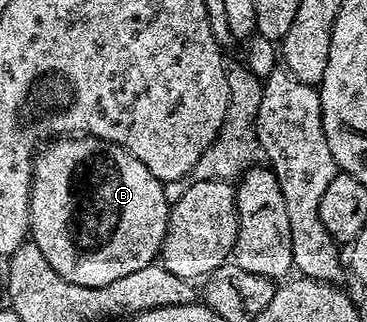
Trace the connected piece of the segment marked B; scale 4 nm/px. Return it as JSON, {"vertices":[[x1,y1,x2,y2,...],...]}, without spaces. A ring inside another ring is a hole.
{"vertices":[[80,133,74,134,72,137,54,138,48,145,42,146,33,157,33,184,29,194,29,234,31,241,39,247,48,264,55,269,55,272,59,273,63,281,74,282,75,285,83,286,108,285,111,281,126,276,127,273,138,272,143,266,151,265,160,256,163,237,167,233,167,221,171,206,170,196,165,196,165,191,167,191,166,184,155,178,151,169,147,169,147,165,143,165,143,161,131,157,131,153,124,151,117,143,108,143,95,138,93,135]]}

